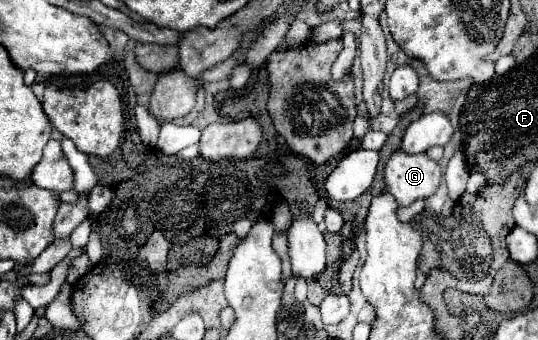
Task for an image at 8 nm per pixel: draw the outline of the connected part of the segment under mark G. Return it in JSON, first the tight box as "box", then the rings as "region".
{"box":[385,152,441,206],"region":[[[393,152],[385,166],[387,192],[395,196],[399,206],[409,206],[417,198],[435,194],[441,182],[441,166],[425,152],[409,156],[407,152]]]}

